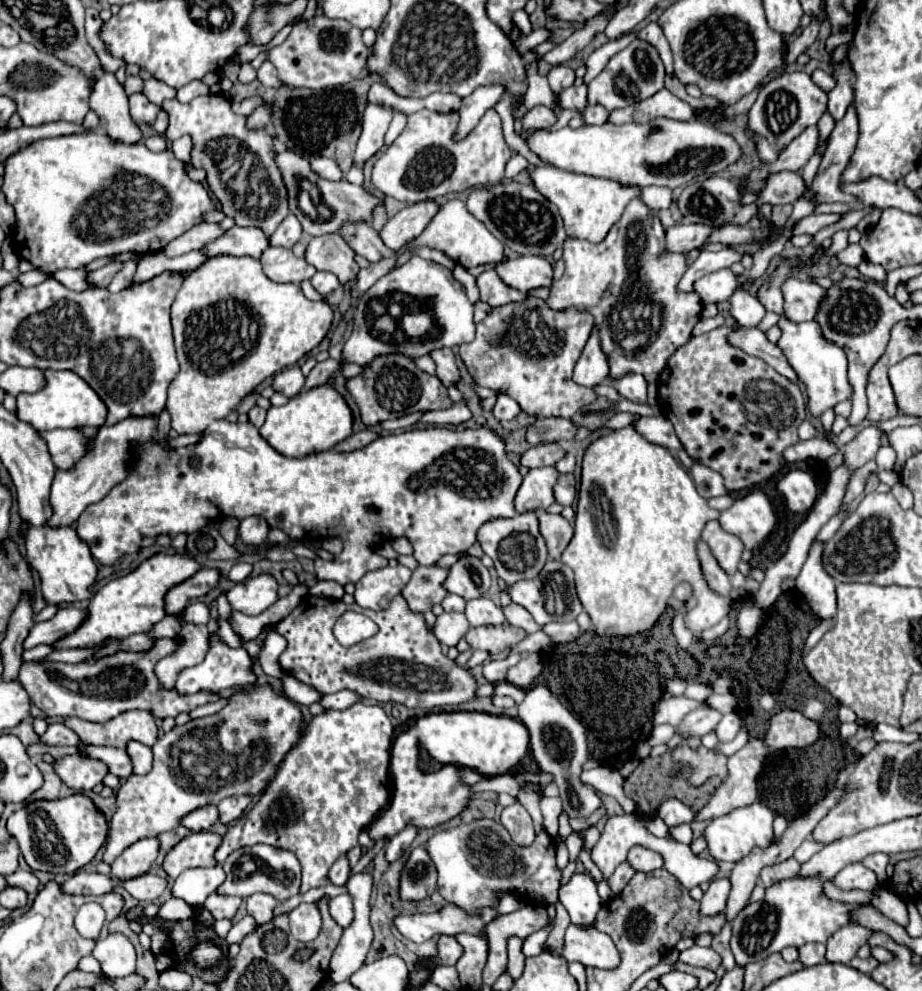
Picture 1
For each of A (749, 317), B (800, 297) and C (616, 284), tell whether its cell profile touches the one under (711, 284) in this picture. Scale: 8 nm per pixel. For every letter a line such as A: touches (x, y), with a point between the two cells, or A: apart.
A: touches (735, 290)
B: apart
C: touches (699, 295)

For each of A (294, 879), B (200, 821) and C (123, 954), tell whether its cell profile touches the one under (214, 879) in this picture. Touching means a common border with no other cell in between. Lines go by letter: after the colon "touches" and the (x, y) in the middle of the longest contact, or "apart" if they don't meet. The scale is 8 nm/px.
A: touches (224, 879)
B: apart
C: apart

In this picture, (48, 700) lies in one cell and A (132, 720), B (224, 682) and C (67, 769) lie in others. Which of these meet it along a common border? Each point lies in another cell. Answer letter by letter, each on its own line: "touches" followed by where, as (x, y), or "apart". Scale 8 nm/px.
A: touches (112, 717)
B: touches (194, 692)
C: apart

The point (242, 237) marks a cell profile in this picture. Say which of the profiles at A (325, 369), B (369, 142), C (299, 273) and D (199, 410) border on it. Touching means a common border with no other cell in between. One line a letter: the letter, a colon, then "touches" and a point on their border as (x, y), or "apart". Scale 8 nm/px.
A: apart
B: apart
C: touches (262, 252)
D: touches (235, 255)

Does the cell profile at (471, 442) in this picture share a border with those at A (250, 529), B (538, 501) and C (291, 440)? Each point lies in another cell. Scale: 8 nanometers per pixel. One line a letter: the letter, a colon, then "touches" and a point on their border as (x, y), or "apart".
A: touches (260, 516)
B: touches (516, 495)
C: touches (284, 454)

